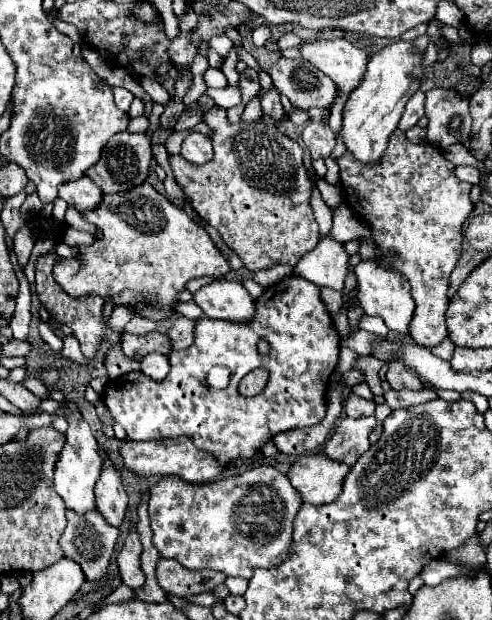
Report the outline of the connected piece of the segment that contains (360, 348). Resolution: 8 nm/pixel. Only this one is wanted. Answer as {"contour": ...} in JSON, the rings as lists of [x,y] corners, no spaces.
{"contour":[[[360,330],[360,332],[352,334],[350,338],[344,338],[344,340],[342,340],[342,346],[354,350],[356,354],[370,354],[370,346],[372,346],[374,340],[380,340],[380,336]]]}

